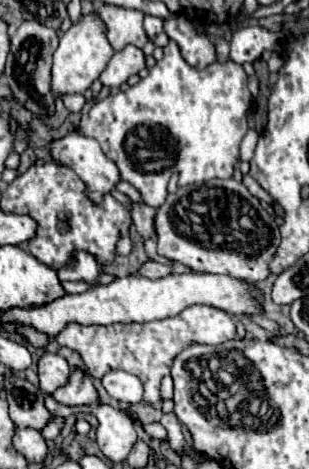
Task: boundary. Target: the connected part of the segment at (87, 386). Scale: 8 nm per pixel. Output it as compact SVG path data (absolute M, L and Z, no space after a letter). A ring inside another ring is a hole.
M73 370L69 384L59 388L53 394L53 398L65 406L81 406L81 404L89 404L93 400L99 400L95 394L93 378L81 370Z

